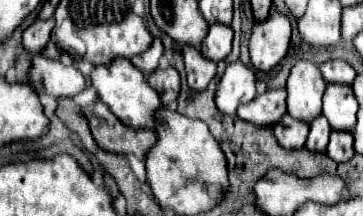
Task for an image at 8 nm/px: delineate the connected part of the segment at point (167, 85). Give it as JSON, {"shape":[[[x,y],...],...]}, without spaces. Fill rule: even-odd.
{"shape":[[[175,68],[167,70],[155,70],[147,76],[147,84],[157,90],[163,106],[167,106],[171,100],[179,96],[179,74]]]}

